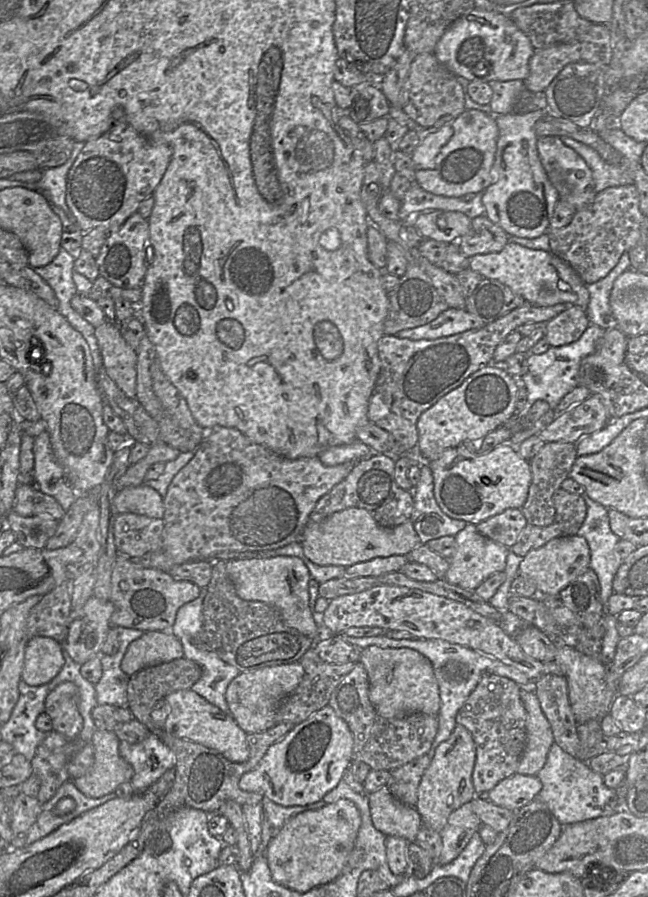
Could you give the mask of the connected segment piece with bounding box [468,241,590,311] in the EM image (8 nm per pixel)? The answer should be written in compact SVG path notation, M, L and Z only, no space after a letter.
M508 242L499 252L474 255L469 259L469 268L482 275L483 278L498 280L522 296L526 303L537 306L552 306L559 303L579 306L586 311L589 304L589 291L577 272L564 260L551 251L535 250L514 242Z

